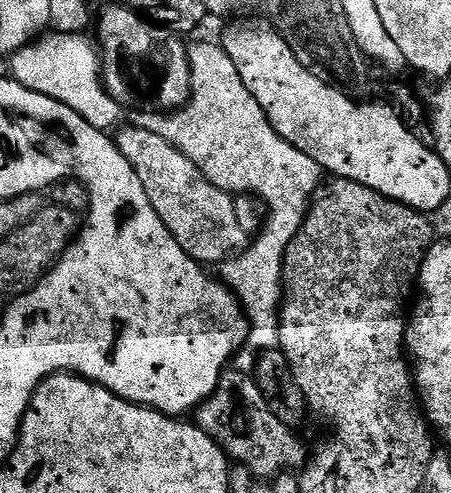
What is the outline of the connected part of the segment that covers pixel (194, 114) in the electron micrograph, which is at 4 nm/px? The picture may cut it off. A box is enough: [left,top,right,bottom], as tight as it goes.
[135,42,323,375]

